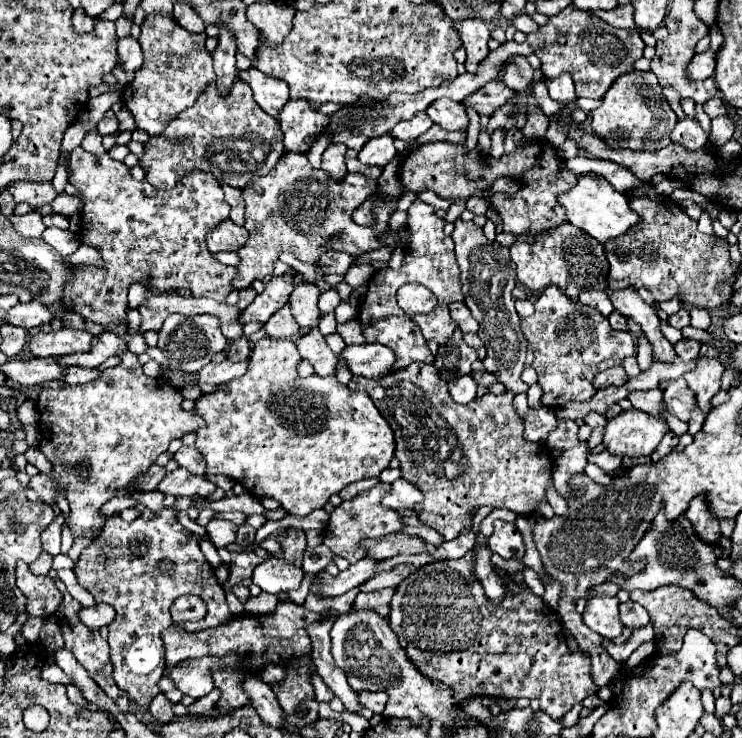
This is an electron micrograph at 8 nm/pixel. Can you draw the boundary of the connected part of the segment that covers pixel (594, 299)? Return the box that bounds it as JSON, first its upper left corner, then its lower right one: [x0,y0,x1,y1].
[578,290,614,316]

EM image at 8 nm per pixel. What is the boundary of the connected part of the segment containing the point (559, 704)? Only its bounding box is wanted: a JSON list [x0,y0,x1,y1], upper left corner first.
[388,550,598,720]

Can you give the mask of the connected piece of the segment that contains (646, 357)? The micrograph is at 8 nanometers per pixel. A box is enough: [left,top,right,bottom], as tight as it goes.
[636,334,654,372]

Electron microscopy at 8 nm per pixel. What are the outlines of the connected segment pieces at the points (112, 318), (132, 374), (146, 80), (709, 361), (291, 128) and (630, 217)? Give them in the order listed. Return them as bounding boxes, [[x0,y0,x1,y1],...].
[[64,148,236,326],[36,352,204,542],[122,12,216,134],[684,356,724,414],[280,100,328,152],[558,176,642,244]]

